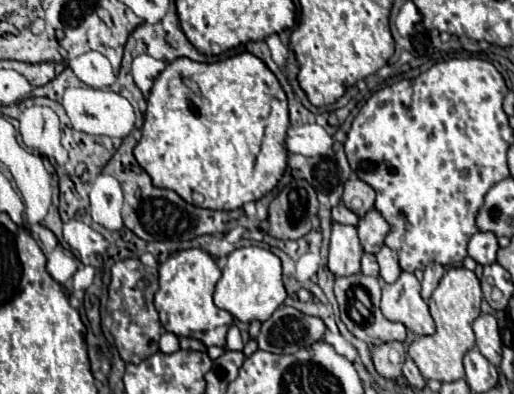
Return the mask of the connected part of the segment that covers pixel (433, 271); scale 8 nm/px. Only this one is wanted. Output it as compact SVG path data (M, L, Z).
M430 263L426 269L424 269L424 279L422 279L422 299L428 301L428 297L432 295L432 291L436 289L436 285L440 283L444 275L444 267L438 265L438 263Z

